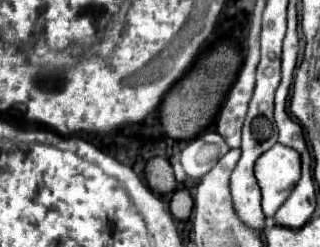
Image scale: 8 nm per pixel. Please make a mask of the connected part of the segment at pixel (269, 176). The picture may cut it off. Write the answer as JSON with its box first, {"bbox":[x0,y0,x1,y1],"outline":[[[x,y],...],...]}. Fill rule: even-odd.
{"bbox":[254,143,300,217],"outline":[[[276,143],[258,157],[254,175],[262,189],[264,215],[274,217],[300,179],[300,155],[294,149]]]}

